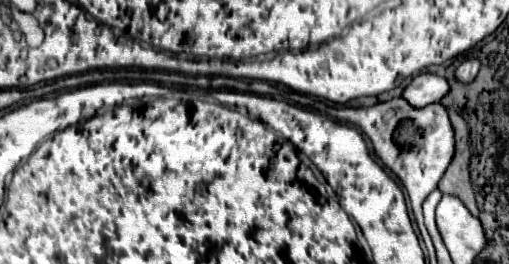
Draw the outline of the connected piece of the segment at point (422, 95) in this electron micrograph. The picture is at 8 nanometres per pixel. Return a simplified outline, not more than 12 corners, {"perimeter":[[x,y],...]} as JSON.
{"perimeter":[[420,73],[402,97],[414,107],[438,103],[448,93],[442,75]]}

